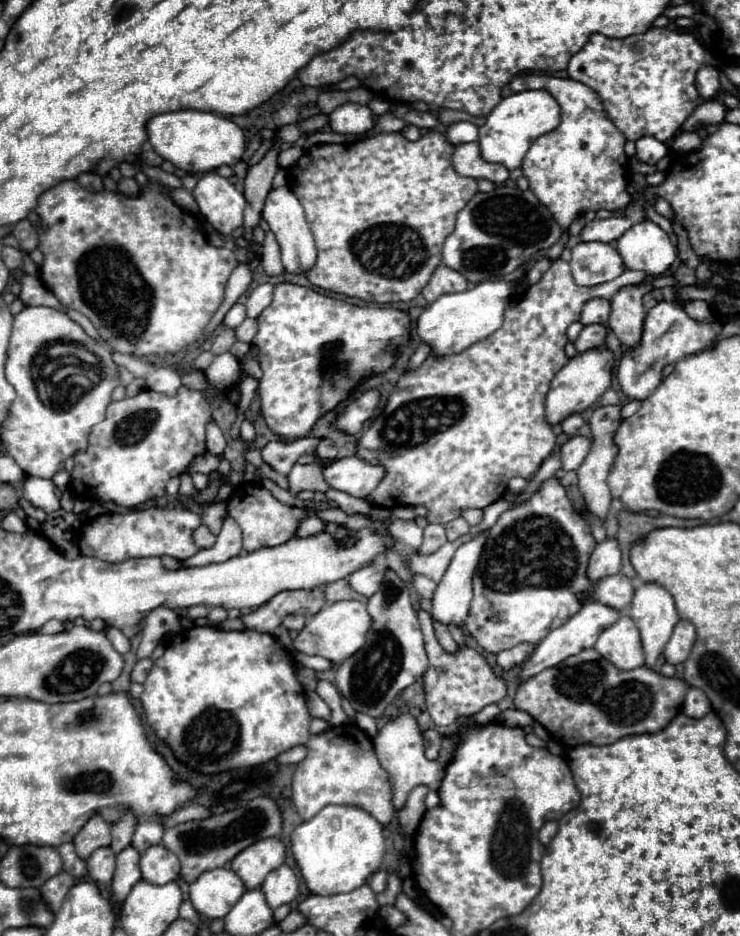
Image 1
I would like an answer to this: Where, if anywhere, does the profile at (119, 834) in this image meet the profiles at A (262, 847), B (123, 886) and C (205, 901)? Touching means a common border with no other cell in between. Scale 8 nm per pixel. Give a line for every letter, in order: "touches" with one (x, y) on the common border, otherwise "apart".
A: apart
B: touches (123, 848)
C: apart

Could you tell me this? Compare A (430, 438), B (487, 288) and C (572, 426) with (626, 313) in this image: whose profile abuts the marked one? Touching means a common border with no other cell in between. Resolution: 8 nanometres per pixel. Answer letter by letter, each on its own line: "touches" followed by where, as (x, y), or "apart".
A: touches (625, 286)
B: apart
C: apart

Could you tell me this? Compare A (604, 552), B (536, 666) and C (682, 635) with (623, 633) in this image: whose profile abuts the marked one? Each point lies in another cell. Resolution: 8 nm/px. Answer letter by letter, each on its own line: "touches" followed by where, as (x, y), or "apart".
A: apart
B: touches (606, 628)
C: apart

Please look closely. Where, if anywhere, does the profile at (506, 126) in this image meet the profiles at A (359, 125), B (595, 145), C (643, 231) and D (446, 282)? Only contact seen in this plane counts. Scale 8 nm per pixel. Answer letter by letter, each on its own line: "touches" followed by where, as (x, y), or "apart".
A: apart
B: touches (550, 130)
C: apart
D: apart

